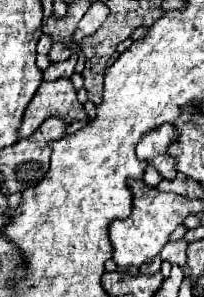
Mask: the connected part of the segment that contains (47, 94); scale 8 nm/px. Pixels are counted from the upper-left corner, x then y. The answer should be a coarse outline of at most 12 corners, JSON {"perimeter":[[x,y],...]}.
{"perimeter":[[69,78],[43,82],[25,110],[19,138],[51,116],[87,118]]}

